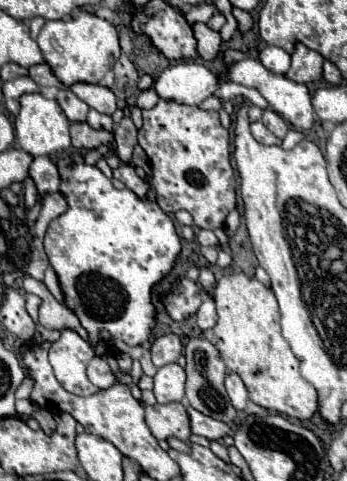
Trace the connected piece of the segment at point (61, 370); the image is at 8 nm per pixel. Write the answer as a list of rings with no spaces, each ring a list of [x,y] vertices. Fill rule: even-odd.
[[[79,152],[61,158],[57,166],[61,174],[59,192],[65,194],[69,208],[51,220],[43,244],[51,266],[59,274],[65,304],[85,326],[89,342],[77,332],[63,330],[63,336],[49,350],[49,362],[67,392],[91,396],[97,388],[89,382],[85,368],[95,358],[91,344],[105,342],[99,330],[105,328],[129,346],[139,346],[149,338],[155,324],[151,288],[173,268],[181,242],[173,220],[155,202],[135,196],[129,188],[117,190],[97,166],[85,164]],[[71,162],[75,162],[73,168],[69,168]]]

